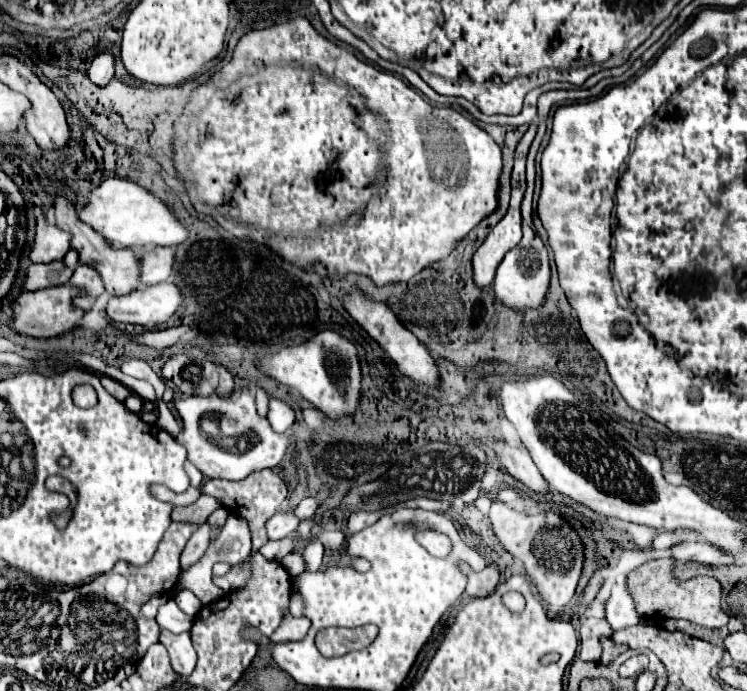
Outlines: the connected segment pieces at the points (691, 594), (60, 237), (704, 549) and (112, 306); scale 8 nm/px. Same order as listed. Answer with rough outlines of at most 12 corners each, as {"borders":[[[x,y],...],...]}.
{"borders":[[[671,558],[627,576],[639,616],[723,628],[721,586],[681,582]],[[39,216],[29,260],[51,264],[69,250],[71,234]],[[703,542],[671,546],[677,562],[719,564],[719,548]],[[173,282],[107,302],[113,322],[145,328],[167,322],[183,304]]]}

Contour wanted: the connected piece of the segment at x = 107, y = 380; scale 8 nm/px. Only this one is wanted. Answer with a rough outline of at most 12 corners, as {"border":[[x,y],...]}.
{"border":[[102,375],[100,382],[121,402],[131,393],[126,386]]}

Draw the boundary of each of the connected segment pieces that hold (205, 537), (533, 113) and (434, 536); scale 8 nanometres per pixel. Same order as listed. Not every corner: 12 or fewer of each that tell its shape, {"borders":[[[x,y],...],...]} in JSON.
{"borders":[[[209,526],[189,538],[181,566],[195,564],[209,546]],[[553,84],[531,90],[517,116],[493,114],[483,122],[493,124],[531,124],[537,118],[537,98]],[[417,530],[417,540],[437,558],[451,552],[451,542],[435,530]]]}

